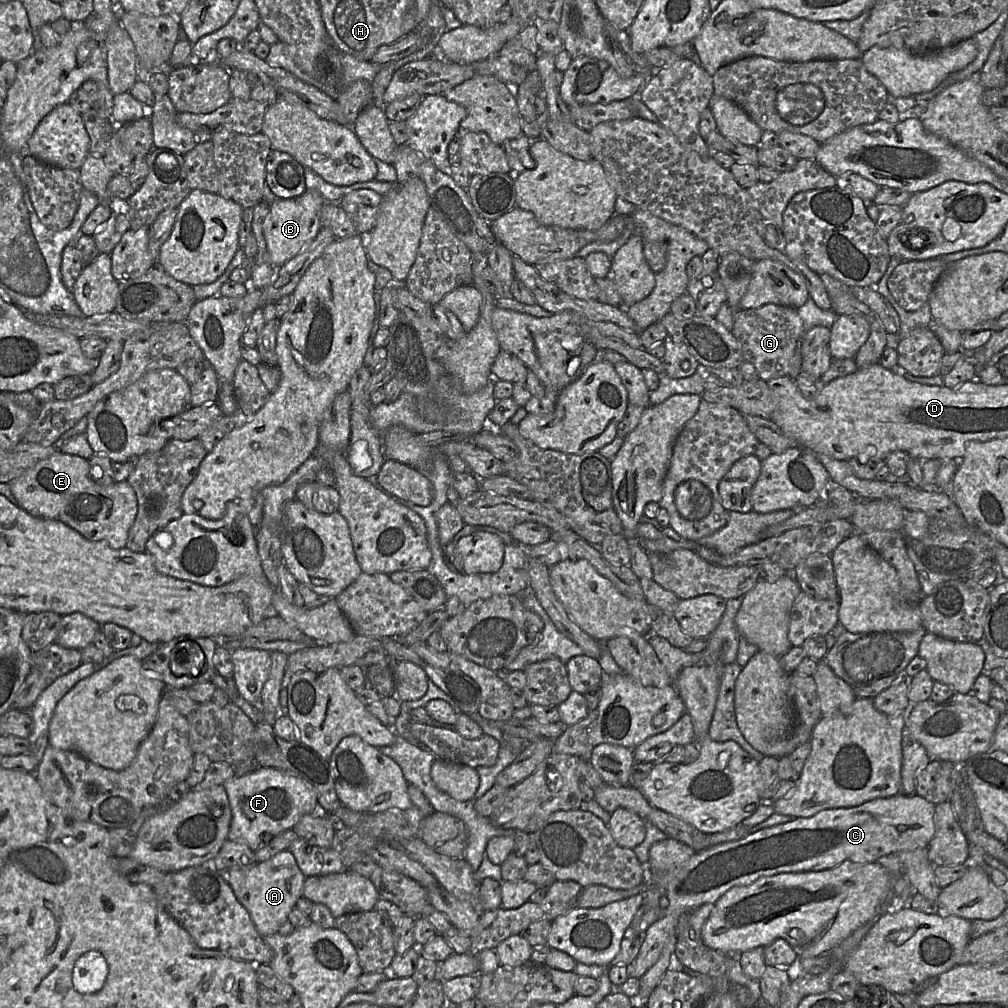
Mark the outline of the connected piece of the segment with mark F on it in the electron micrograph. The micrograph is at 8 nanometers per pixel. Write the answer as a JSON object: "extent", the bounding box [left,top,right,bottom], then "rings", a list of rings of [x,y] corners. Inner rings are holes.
{"extent":[223,767,318,852],"rings":[[[257,767],[223,785],[232,811],[228,839],[244,843],[254,852],[278,834],[293,829],[304,815],[318,810],[315,789],[305,780],[277,768]]]}

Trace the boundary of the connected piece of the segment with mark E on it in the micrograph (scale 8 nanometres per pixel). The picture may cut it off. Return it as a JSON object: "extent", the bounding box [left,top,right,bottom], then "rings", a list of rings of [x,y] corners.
{"extent":[10,449,137,549],"rings":[[[59,449],[47,458],[38,461],[22,475],[11,481],[10,490],[16,503],[30,515],[60,521],[76,530],[90,541],[104,541],[113,549],[126,547],[129,530],[137,515],[137,498],[127,481],[109,486],[96,484],[89,476],[89,460],[78,455],[66,454]]]}

